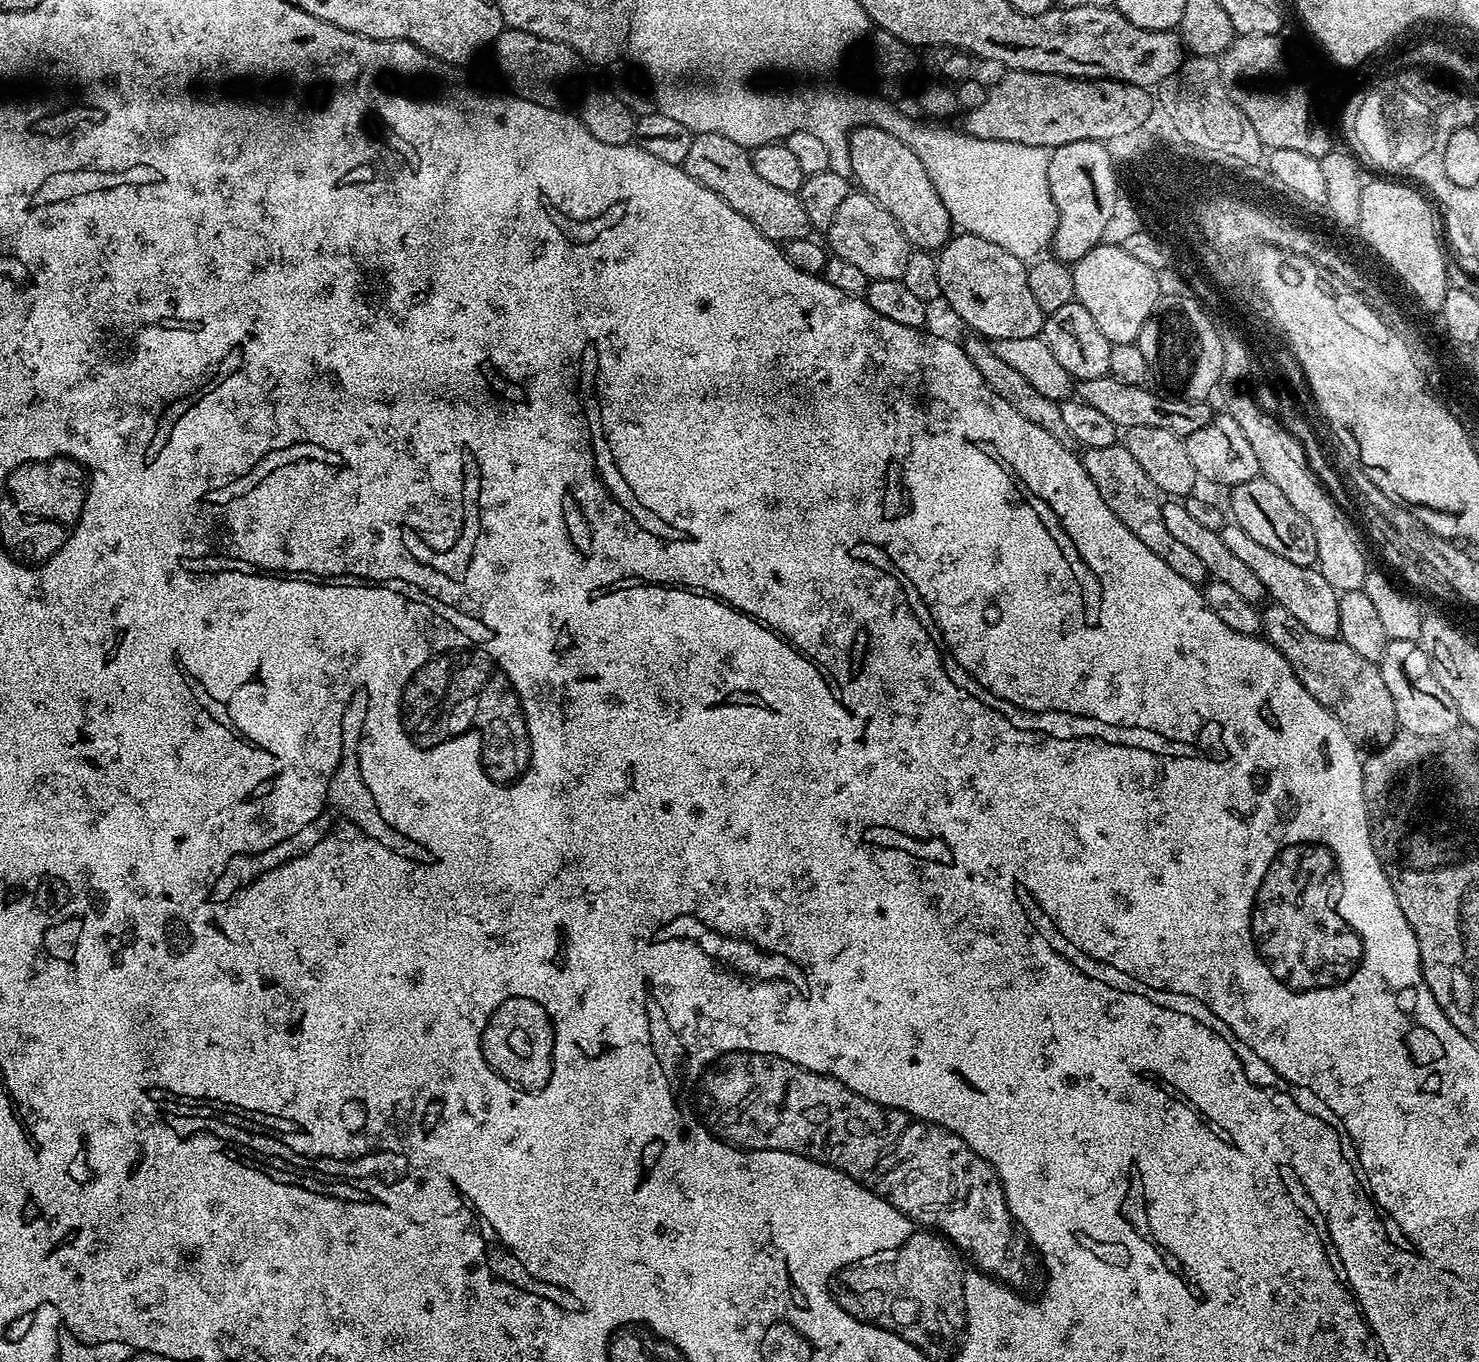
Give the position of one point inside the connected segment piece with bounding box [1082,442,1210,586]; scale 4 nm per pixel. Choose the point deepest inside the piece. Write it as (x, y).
(1126, 488)

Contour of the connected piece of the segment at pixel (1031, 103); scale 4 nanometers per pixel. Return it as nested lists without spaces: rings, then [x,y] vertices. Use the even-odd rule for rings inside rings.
[[[1008,70],[1005,76],[995,85],[989,87],[986,102],[982,106],[971,109],[962,124],[963,131],[970,136],[983,140],[1013,140],[1026,146],[1042,146],[1054,149],[1066,146],[1070,142],[1083,140],[1098,140],[1113,142],[1131,137],[1133,128],[1143,126],[1151,121],[1151,114],[1156,107],[1155,99],[1147,88],[1137,84],[1124,84],[1121,80],[1106,80],[1103,78],[1077,78],[1062,76],[1058,72],[1021,72]]]

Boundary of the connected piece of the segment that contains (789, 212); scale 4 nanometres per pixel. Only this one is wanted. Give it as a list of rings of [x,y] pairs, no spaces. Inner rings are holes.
[[[713,132],[695,133],[682,167],[690,178],[714,190],[714,194],[738,210],[738,214],[749,220],[766,239],[777,242],[809,239],[813,226],[799,195],[765,182],[754,171],[749,149],[743,148],[738,142],[730,142],[730,138],[722,138],[722,134]]]

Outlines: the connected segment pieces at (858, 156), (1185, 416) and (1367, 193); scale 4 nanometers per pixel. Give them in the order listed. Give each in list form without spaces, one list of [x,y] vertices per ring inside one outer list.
[[[858,128],[848,138],[848,162],[855,183],[890,210],[909,245],[920,250],[939,250],[948,243],[954,232],[948,206],[942,202],[930,174],[926,174],[922,158],[906,142],[881,128]]]
[[[1109,374],[1102,378],[1079,381],[1075,385],[1074,392],[1083,403],[1094,406],[1094,410],[1106,414],[1106,418],[1110,418],[1120,430],[1127,430],[1134,426],[1154,426],[1162,430],[1170,430],[1175,436],[1186,438],[1194,434],[1194,430],[1202,430],[1202,426],[1211,422],[1214,415],[1211,403],[1186,400],[1183,396],[1175,394],[1159,396],[1150,389],[1151,387],[1142,384],[1127,384]]]
[[[1369,179],[1362,190],[1362,214],[1358,233],[1360,232],[1367,247],[1379,248],[1399,268],[1400,275],[1416,290],[1415,301],[1419,306],[1432,314],[1439,313],[1442,302],[1446,302],[1449,289],[1447,266],[1450,256],[1444,253],[1446,244],[1442,239],[1441,221],[1440,224],[1436,221],[1437,209],[1419,187],[1403,179],[1376,179],[1380,180]]]

